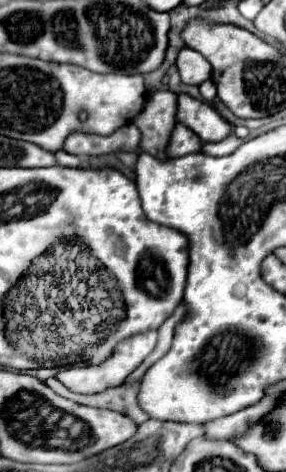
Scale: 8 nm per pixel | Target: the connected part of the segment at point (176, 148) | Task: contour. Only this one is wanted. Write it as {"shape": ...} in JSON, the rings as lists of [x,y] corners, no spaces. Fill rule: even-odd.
{"shape":[[[177,124],[173,130],[173,136],[171,136],[171,144],[167,148],[167,154],[171,158],[185,156],[200,152],[202,145],[200,138],[192,130],[183,124]]]}

